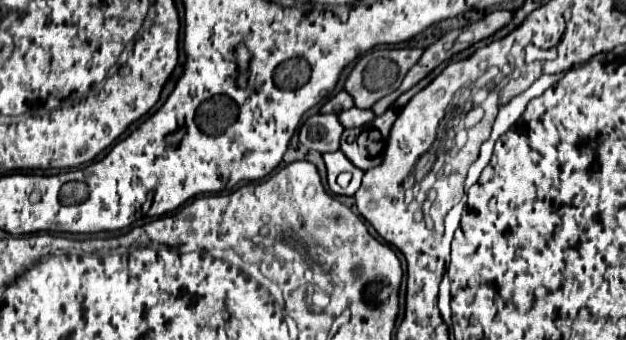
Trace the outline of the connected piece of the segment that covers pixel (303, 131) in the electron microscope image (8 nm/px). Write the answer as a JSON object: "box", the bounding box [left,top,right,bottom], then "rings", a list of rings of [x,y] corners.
{"box":[299,114,343,152],"rings":[[[315,114],[309,116],[299,128],[299,142],[309,150],[337,152],[341,140],[343,126],[339,124],[335,114]]]}

